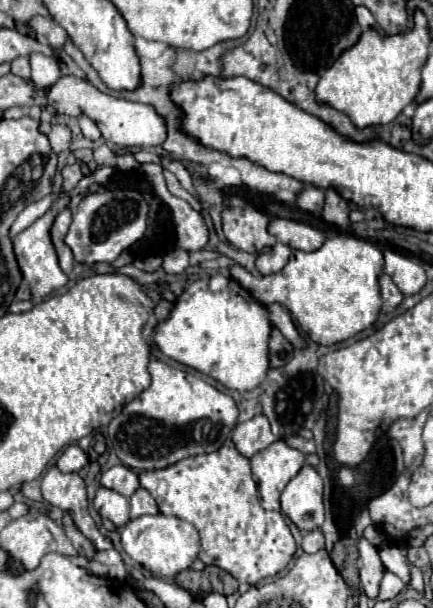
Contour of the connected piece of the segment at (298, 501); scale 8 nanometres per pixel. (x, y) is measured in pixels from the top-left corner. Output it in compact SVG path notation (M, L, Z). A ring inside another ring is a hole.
M304 465L300 473L284 487L280 507L302 533L314 531L324 523L322 477L314 467Z

